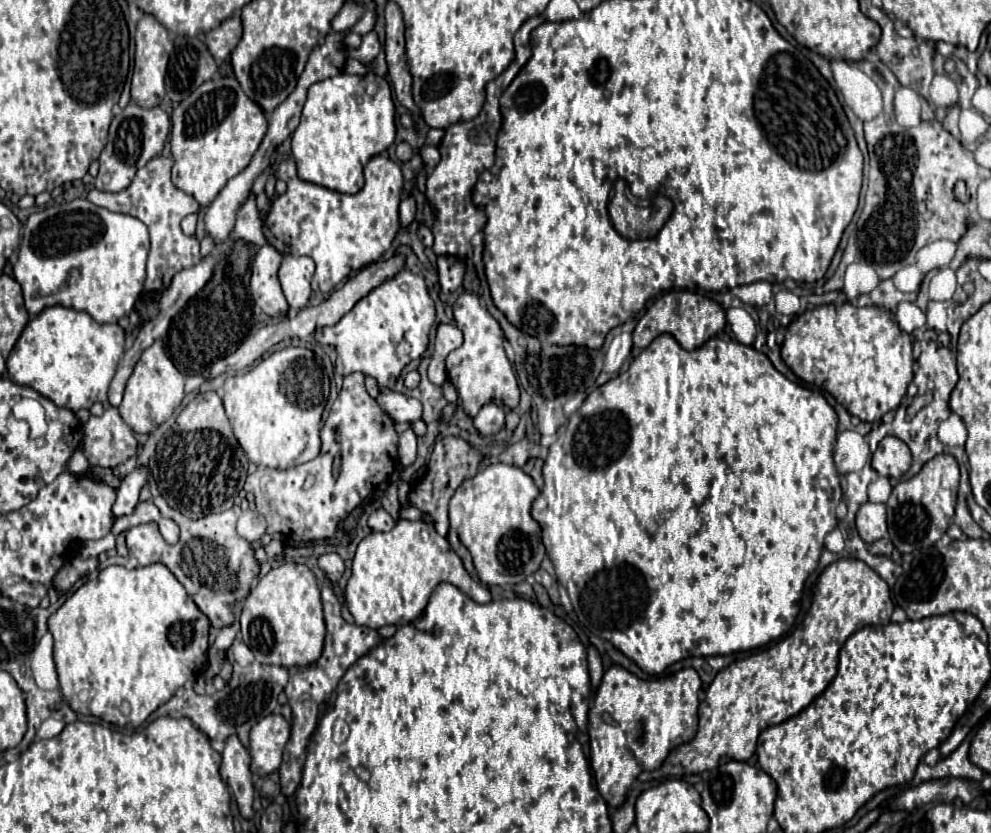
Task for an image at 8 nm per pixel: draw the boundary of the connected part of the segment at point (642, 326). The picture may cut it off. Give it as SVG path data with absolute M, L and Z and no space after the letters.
M668 292L660 298L660 302L656 302L652 308L648 308L648 312L638 320L634 332L632 332L632 340L634 346L644 350L656 336L660 334L672 334L678 344L686 350L694 350L696 346L702 346L708 338L716 336L722 328L726 326L726 318L724 318L724 310L718 302L708 300L704 296L698 296L694 292Z

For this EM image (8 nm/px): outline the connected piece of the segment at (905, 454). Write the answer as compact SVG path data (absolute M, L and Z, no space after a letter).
M886 436L880 440L878 450L872 456L872 468L880 476L888 478L900 478L902 474L908 472L912 464L912 454L904 442L900 442L894 436Z

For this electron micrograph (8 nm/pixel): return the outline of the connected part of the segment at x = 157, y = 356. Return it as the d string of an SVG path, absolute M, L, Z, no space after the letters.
M156 340L152 348L146 348L140 356L140 360L134 366L132 376L128 378L124 400L118 406L120 416L128 422L128 426L138 434L150 434L154 428L158 428L162 422L166 422L174 408L182 402L185 397L185 376L176 370L172 360L164 352L162 340Z

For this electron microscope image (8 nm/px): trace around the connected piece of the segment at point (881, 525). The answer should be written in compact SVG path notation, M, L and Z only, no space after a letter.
M866 502L856 514L856 530L866 544L880 540L886 534L886 506Z

